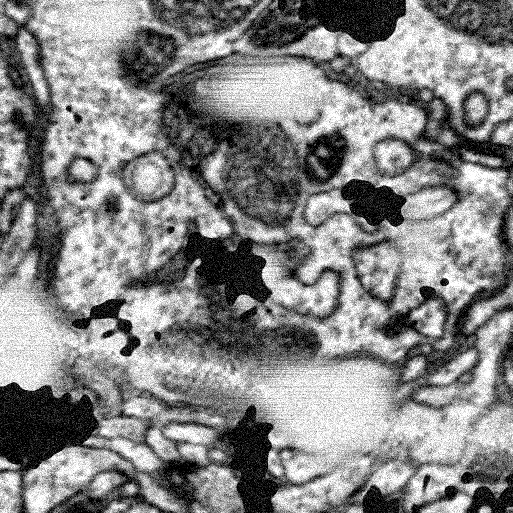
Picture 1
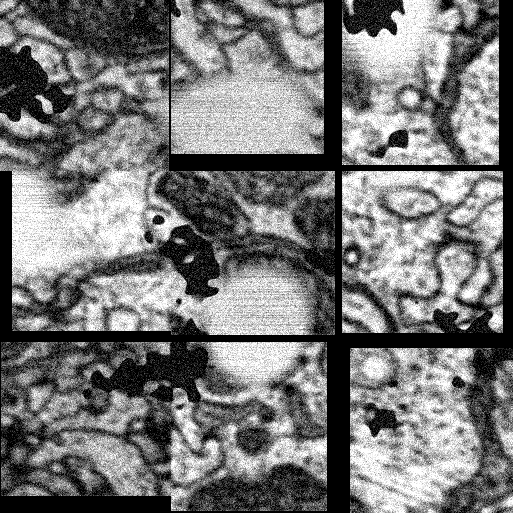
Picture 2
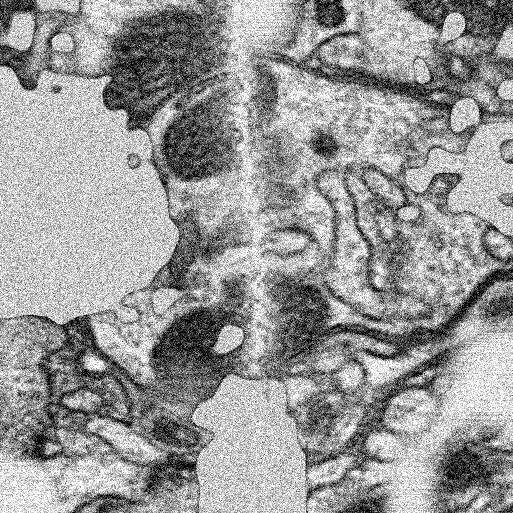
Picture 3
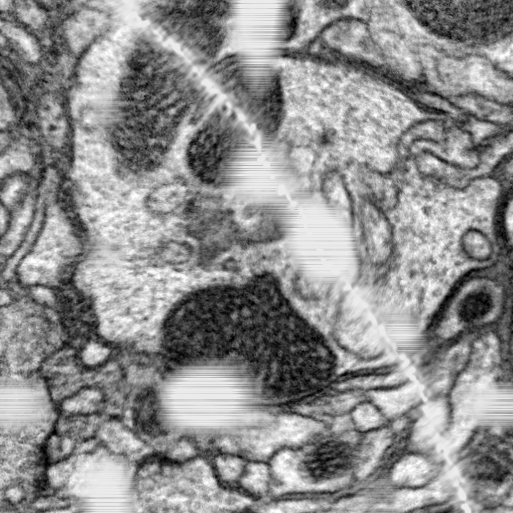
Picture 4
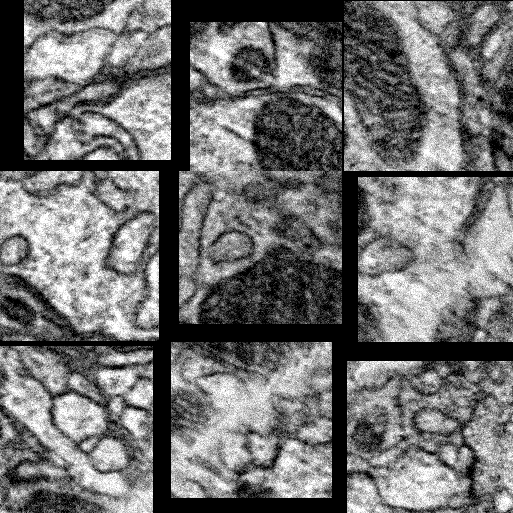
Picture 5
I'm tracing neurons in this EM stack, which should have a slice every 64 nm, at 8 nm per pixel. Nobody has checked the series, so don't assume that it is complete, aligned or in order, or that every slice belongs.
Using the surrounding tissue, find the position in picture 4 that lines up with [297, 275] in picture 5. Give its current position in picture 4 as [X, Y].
[245, 300]

